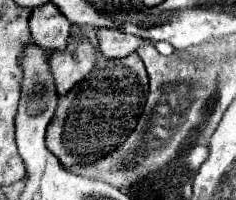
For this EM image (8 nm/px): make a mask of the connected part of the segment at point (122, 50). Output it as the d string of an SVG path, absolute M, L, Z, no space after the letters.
M101 28L97 36L99 36L99 48L105 58L125 58L131 52L137 52L145 42L143 38L125 34L123 30L111 30L111 28Z

